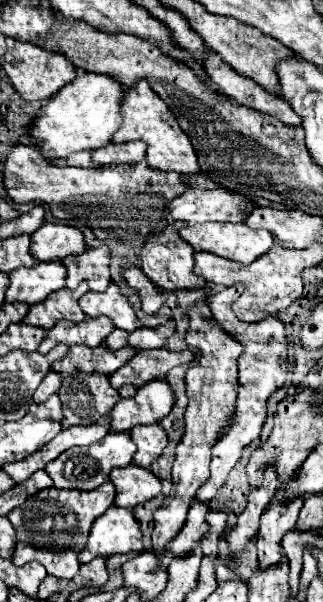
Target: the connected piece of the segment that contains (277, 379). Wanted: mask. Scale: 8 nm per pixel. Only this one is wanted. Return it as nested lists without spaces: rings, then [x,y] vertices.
[[[240,284],[224,288],[222,292],[214,294],[208,298],[208,306],[212,312],[212,320],[220,324],[220,328],[230,334],[234,340],[238,340],[244,346],[242,356],[238,358],[238,400],[236,400],[236,414],[234,414],[234,424],[228,428],[228,432],[214,444],[212,450],[212,464],[210,464],[210,478],[206,484],[198,490],[196,496],[200,500],[212,500],[218,492],[218,488],[226,482],[228,472],[234,468],[234,464],[240,460],[242,450],[250,446],[262,432],[262,424],[266,420],[266,400],[268,396],[278,390],[288,374],[288,364],[286,364],[286,336],[284,336],[284,326],[280,320],[274,316],[268,316],[262,322],[256,324],[244,324],[232,316],[232,302],[242,294],[244,288]]]

